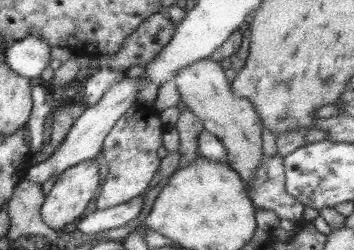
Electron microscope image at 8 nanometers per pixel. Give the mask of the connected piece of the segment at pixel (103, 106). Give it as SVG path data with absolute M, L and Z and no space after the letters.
M124 78L124 82L116 82L110 90L104 94L98 104L94 104L92 108L86 108L85 112L74 122L72 128L68 131L67 137L56 152L53 152L48 158L45 158L40 163L34 163L31 171L27 172L27 178L30 182L42 186L51 177L58 177L67 168L74 167L79 162L94 159L103 148L104 139L113 130L113 127L118 123L120 117L136 104L136 94L140 85L144 85L145 80Z

